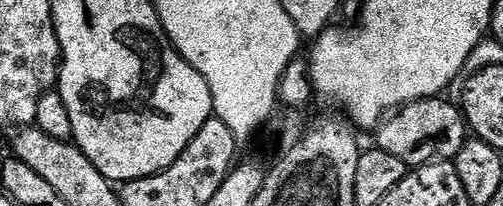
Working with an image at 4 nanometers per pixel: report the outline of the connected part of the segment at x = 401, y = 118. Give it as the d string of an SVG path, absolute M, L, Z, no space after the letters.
M443 97L419 99L388 114L377 128L378 150L393 153L393 157L405 161L408 169L424 167L427 163L453 161L467 144L469 128L462 110L445 100Z

